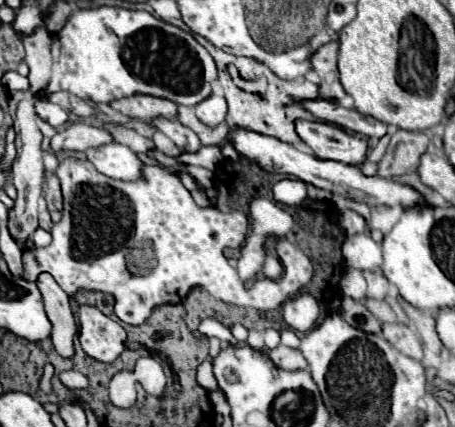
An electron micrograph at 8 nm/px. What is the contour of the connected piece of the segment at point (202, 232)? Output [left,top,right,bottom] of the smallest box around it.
[23,159,249,325]

